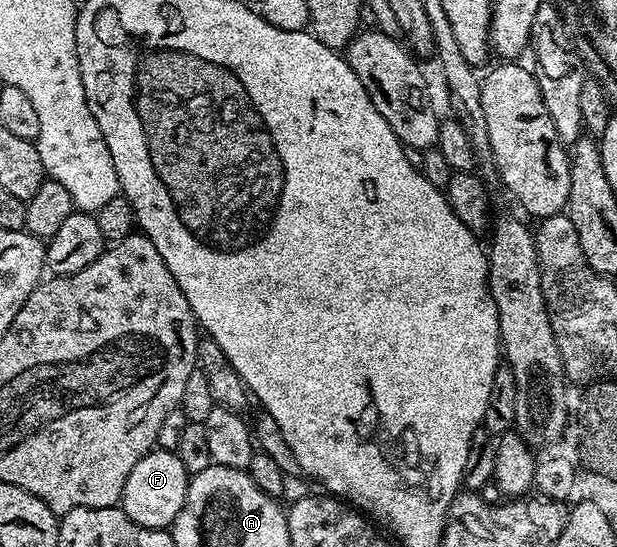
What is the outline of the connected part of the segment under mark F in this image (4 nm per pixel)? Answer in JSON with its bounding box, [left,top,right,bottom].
[120,449,190,529]

